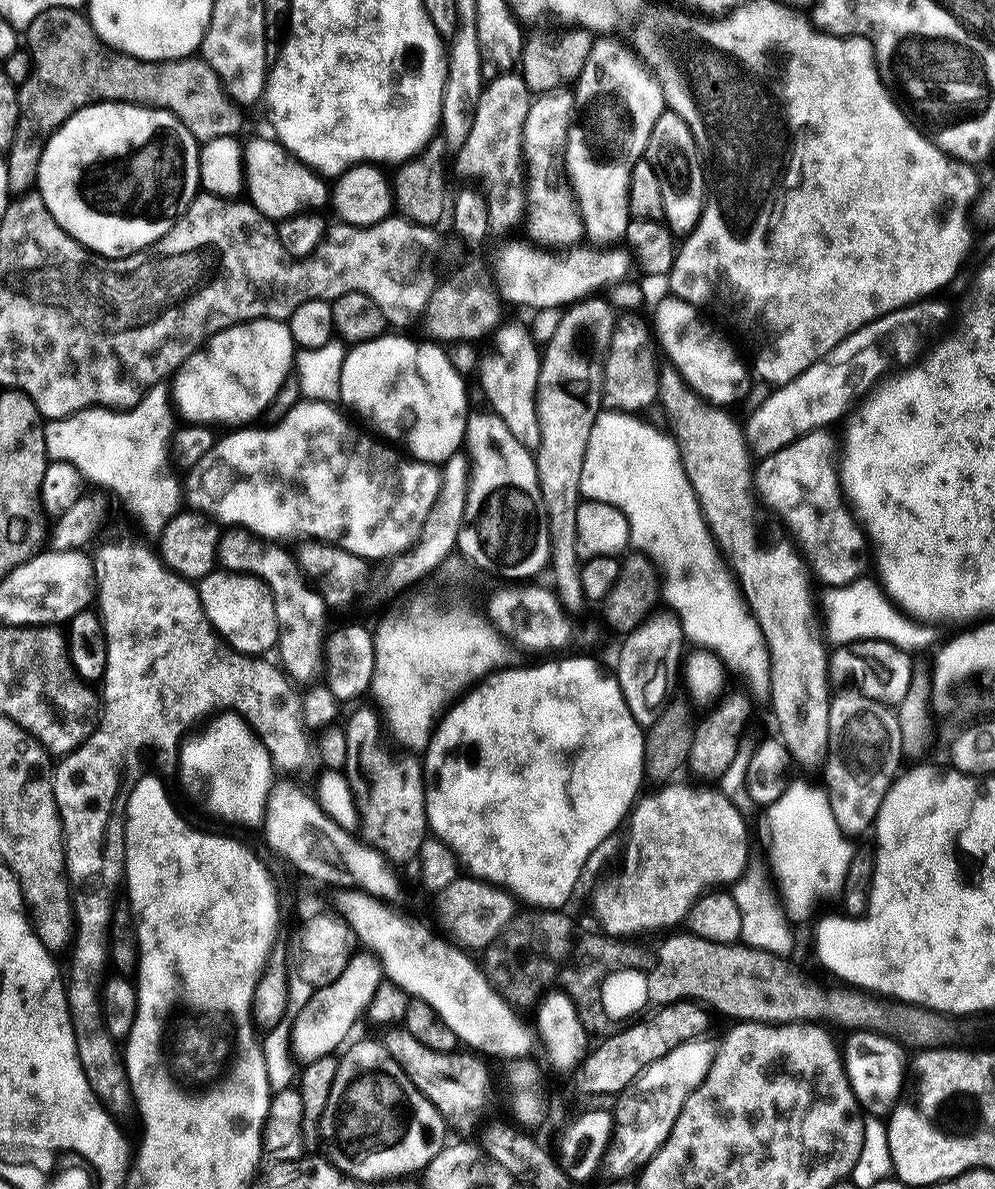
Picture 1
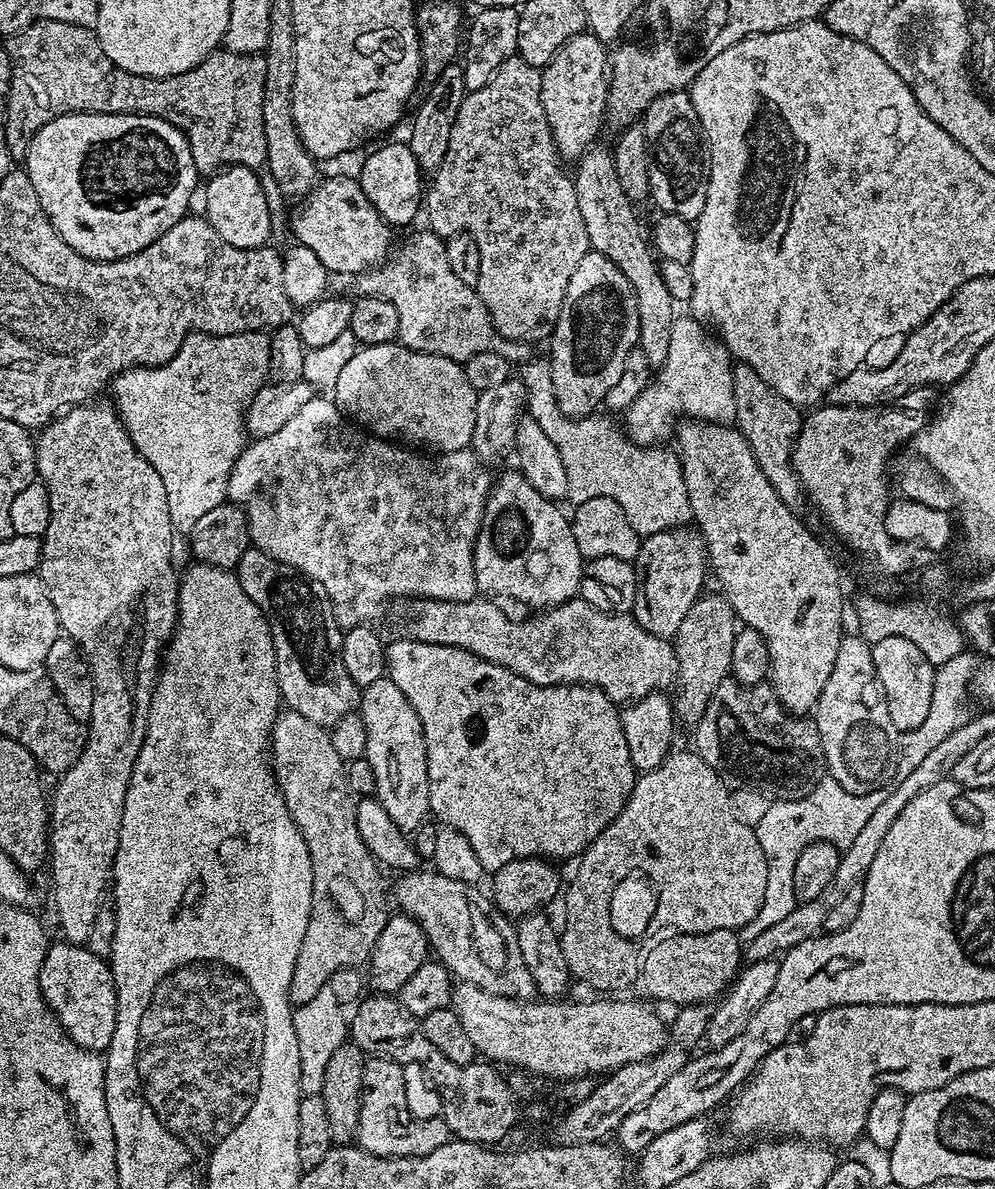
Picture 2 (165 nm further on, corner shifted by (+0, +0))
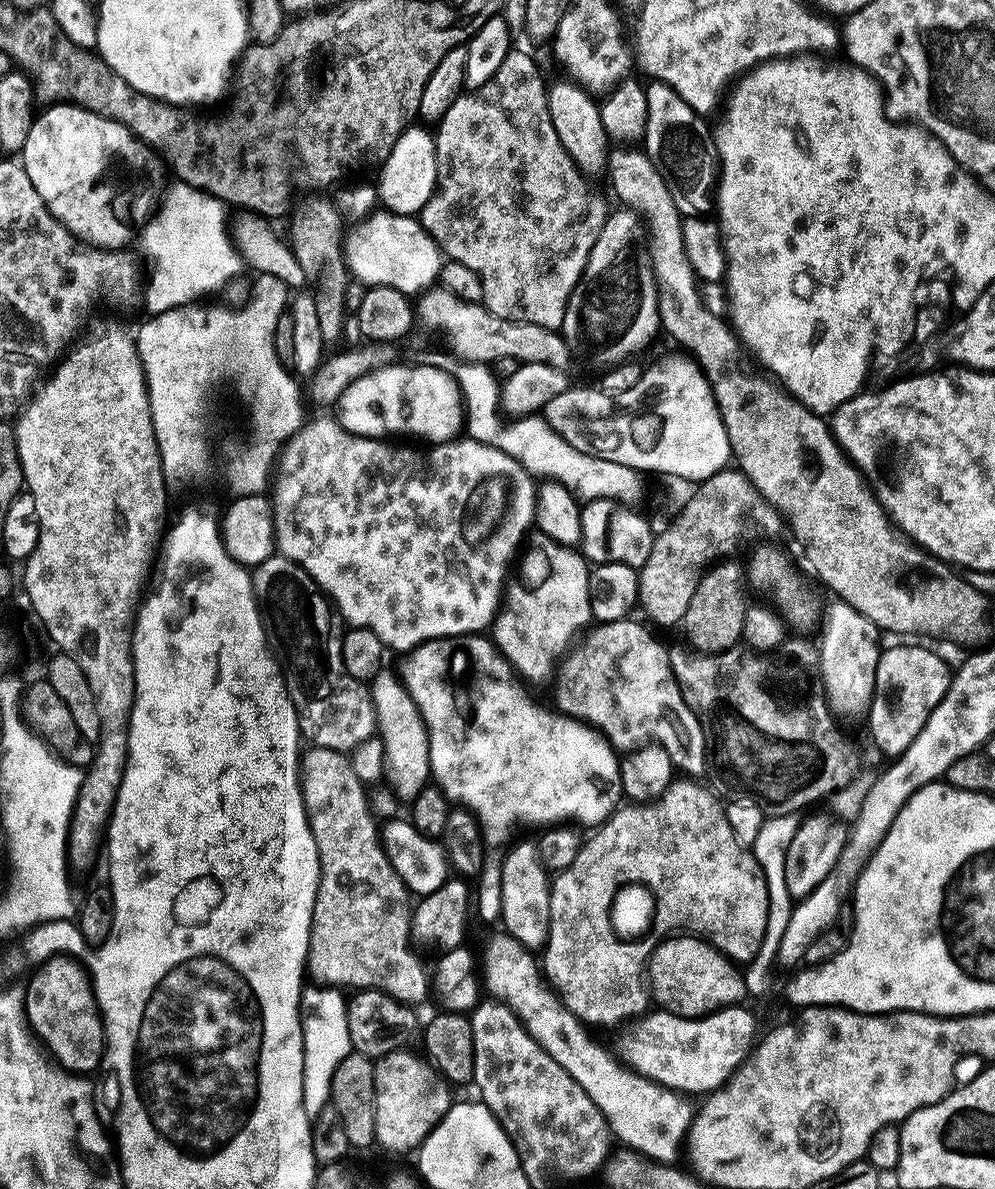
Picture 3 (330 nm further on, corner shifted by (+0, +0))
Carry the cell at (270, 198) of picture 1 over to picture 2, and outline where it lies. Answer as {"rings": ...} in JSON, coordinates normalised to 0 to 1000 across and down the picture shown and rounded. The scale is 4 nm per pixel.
{"rings":[[[338,148],[335,151],[325,151],[315,157],[311,164],[305,166],[303,172],[306,172],[293,182],[293,195],[297,198],[296,201],[312,207],[312,210],[316,210],[320,217],[324,217],[324,220],[334,230],[357,230],[366,228],[367,225],[381,223],[391,211],[390,204],[394,202],[395,193],[374,176],[368,163],[364,163],[361,151],[354,149],[353,151],[350,148]]]}

